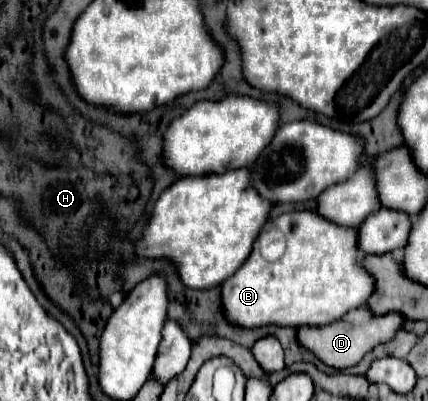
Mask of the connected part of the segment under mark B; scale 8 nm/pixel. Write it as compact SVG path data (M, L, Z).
M314 210L292 211L292 213L284 213L278 219L268 221L261 229L258 237L254 242L254 249L252 255L246 259L246 263L232 275L228 277L220 287L220 303L222 303L222 313L226 317L226 321L234 327L240 329L256 329L256 327L268 327L268 325L278 325L278 327L324 327L324 323L332 323L336 319L340 319L344 313L356 309L356 307L364 307L364 303L368 301L368 295L372 295L372 277L366 271L360 271L362 267L358 265L358 255L360 251L356 249L356 229L350 227L338 227L330 221L326 221L320 217Z

